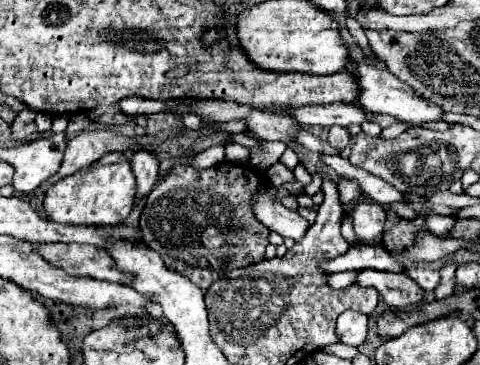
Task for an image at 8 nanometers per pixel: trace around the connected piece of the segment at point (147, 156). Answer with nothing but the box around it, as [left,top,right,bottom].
[130,150,160,198]

